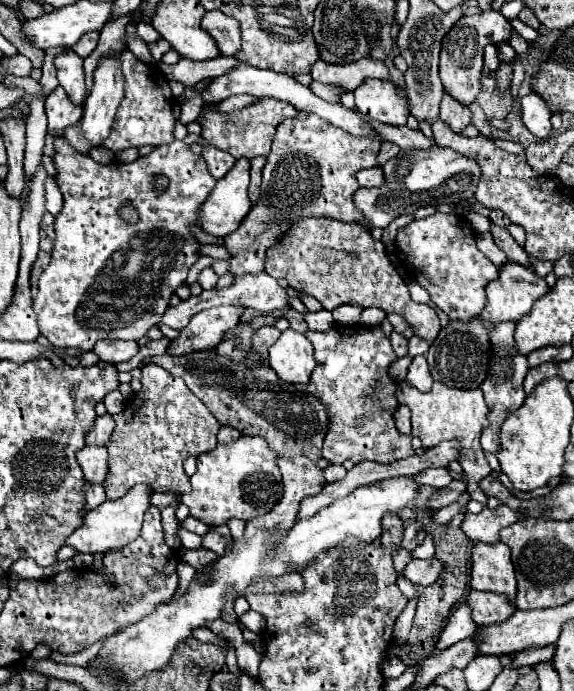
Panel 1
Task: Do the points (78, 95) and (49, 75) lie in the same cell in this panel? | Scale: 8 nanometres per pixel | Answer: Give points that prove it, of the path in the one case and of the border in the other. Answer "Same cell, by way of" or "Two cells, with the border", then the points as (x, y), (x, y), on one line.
Two cells, with the border (59, 85), (54, 60), (60, 54), (67, 52), (68, 48)

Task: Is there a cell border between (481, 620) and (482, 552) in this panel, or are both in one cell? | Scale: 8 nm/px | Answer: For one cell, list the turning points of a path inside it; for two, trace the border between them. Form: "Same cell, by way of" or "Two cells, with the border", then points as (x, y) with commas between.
Two cells, with the border (471, 589), (478, 589), (479, 591), (499, 592), (502, 594), (506, 594), (506, 596), (508, 596), (510, 600), (515, 601)

